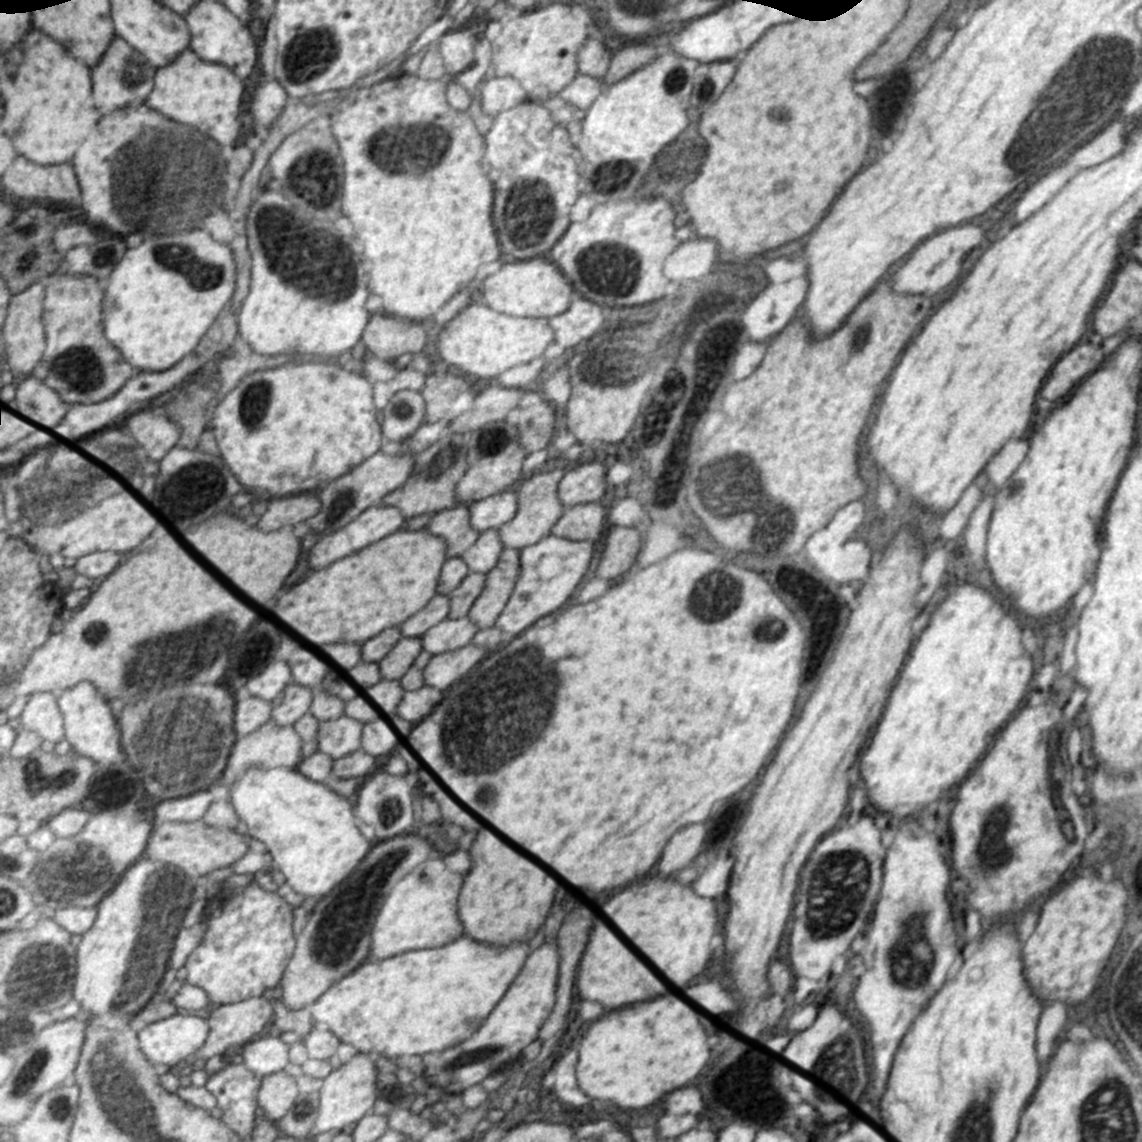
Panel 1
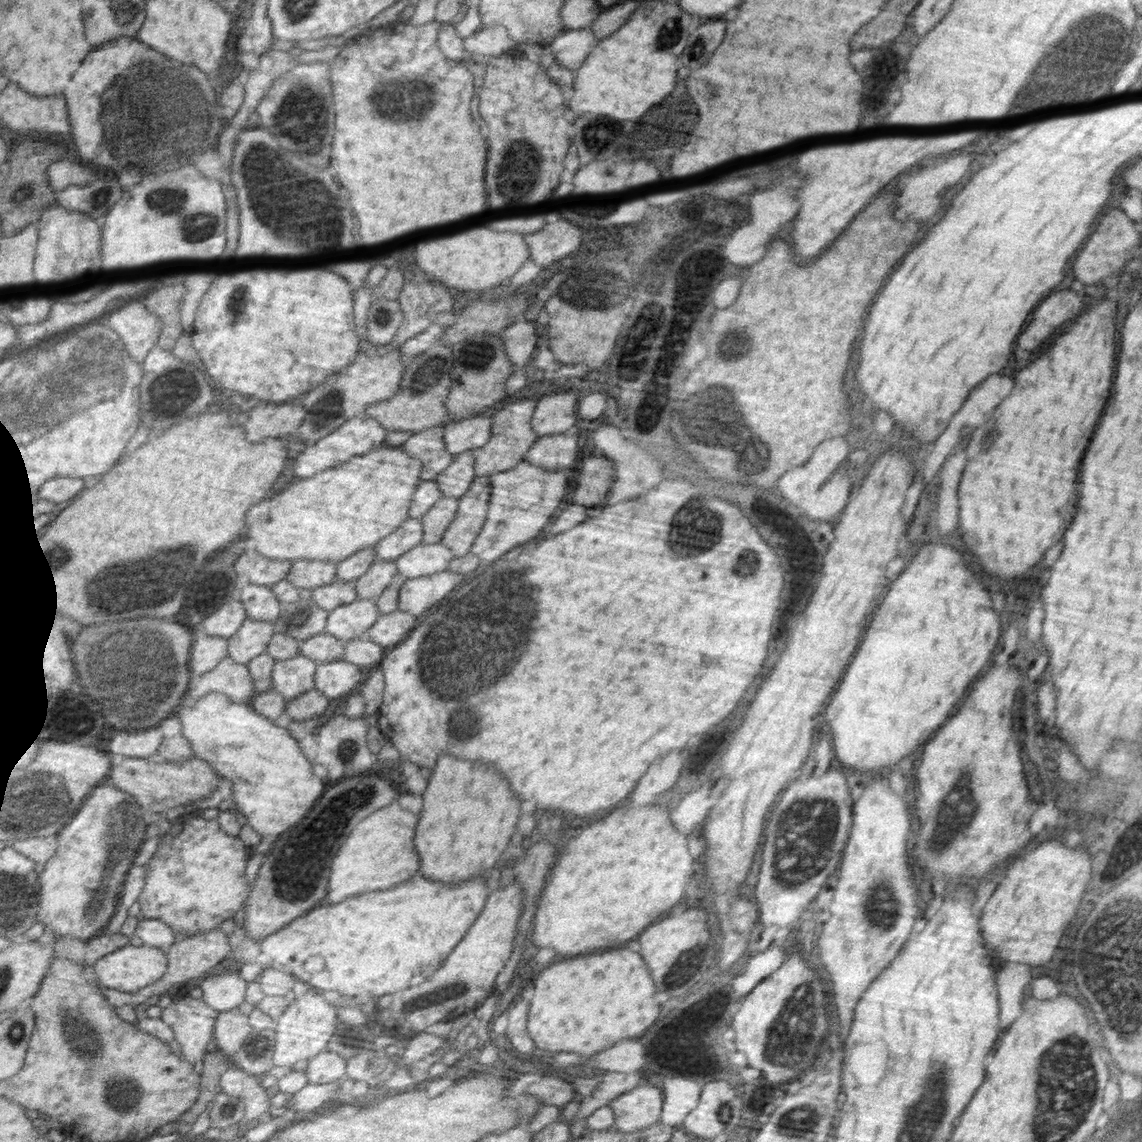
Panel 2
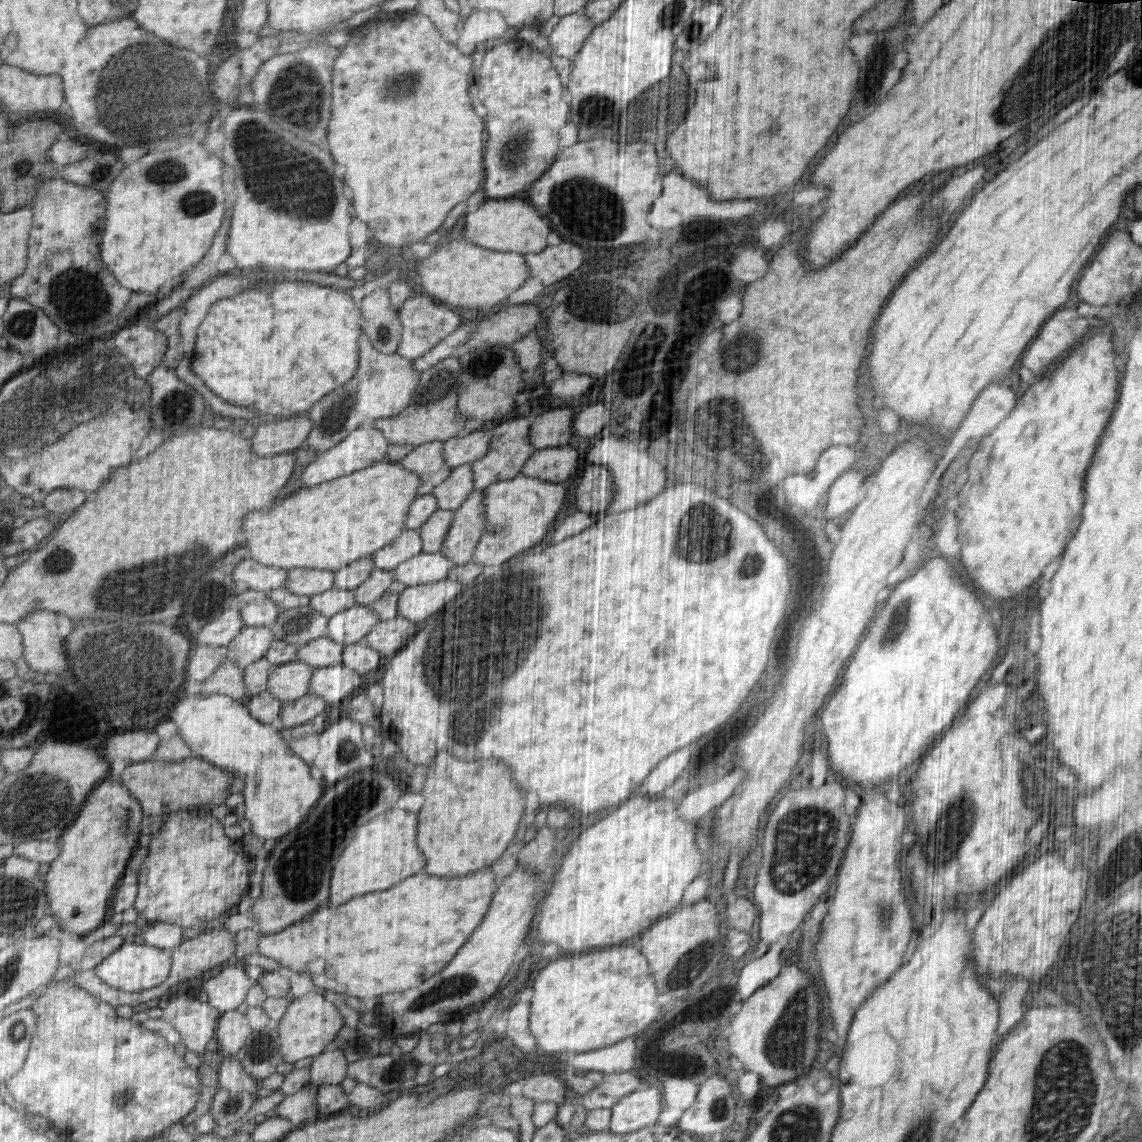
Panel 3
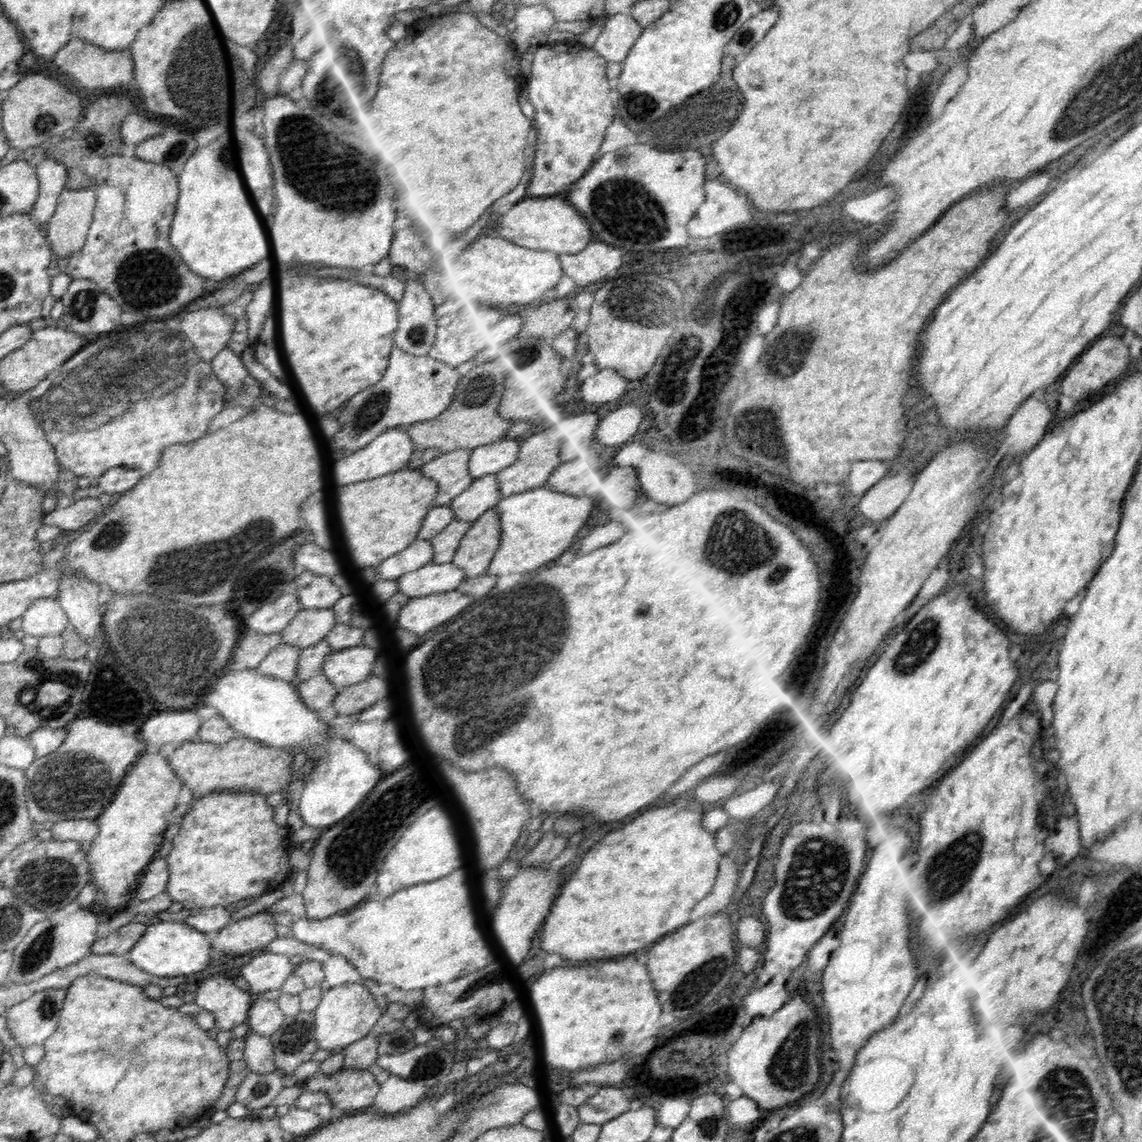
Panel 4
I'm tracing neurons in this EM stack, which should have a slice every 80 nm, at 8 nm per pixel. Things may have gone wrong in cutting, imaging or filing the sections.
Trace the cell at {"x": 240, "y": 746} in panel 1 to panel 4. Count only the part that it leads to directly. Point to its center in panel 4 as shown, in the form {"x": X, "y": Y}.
{"x": 281, "y": 663}

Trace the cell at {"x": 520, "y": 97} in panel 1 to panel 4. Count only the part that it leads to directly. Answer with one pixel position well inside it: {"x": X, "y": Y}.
{"x": 530, "y": 20}

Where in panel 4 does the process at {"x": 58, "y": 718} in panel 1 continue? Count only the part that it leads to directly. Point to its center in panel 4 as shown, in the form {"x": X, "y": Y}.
{"x": 46, "y": 618}

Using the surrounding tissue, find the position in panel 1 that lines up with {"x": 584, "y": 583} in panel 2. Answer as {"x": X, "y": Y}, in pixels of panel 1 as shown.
{"x": 610, "y": 649}

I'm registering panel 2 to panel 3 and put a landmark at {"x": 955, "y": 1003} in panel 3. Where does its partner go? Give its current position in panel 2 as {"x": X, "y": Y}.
{"x": 955, "y": 1001}

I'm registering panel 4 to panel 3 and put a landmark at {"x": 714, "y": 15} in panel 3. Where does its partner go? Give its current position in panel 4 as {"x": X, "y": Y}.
{"x": 767, "y": 24}

